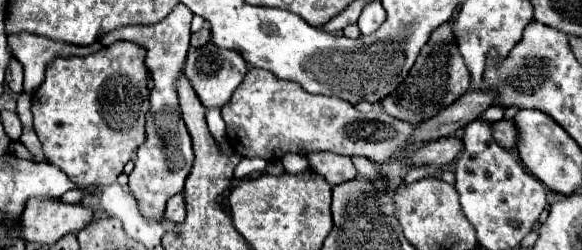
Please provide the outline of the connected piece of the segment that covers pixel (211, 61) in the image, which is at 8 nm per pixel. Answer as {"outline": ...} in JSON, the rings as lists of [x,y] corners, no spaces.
{"outline":[[[211,42],[201,48],[191,48],[187,54],[185,66],[183,66],[183,74],[191,80],[195,92],[205,108],[223,108],[223,104],[229,102],[235,88],[243,82],[247,70],[249,70],[249,66],[241,54],[237,54],[233,50],[217,48]]]}

